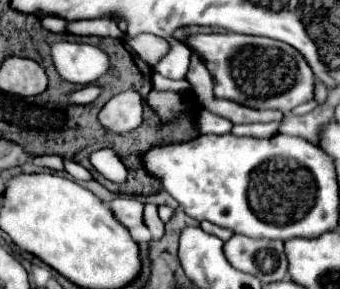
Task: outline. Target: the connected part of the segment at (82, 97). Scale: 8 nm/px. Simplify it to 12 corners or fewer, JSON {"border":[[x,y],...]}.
{"border":[[94,83],[70,94],[75,105],[92,103],[102,88]]}

